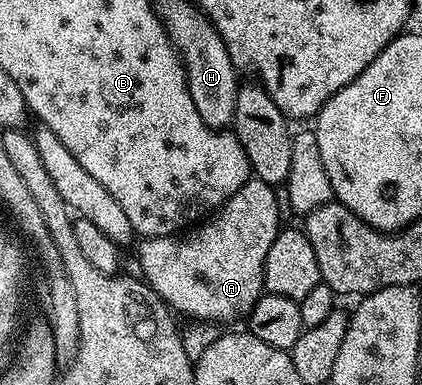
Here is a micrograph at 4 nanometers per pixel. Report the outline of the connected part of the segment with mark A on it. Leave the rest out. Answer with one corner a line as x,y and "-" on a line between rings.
251,178
209,219
185,234
143,239
142,245
137,245
141,277
175,313
183,312
193,321
249,317
254,303
264,295
264,262
280,231
278,196
274,192
275,185

